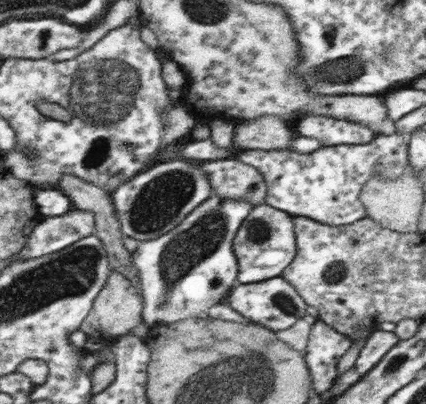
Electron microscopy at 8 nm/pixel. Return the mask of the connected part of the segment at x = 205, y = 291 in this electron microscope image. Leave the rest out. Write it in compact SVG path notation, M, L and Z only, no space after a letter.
M211 196L199 203L185 218L169 232L153 240L143 240L131 252L130 263L136 270L136 279L140 284L139 294L142 298L141 322L148 328L175 324L185 318L195 318L199 312L207 312L208 308L223 298L230 288L240 284L237 279L239 265L232 253L231 240L245 217L252 209L252 204L235 199L223 199Z

